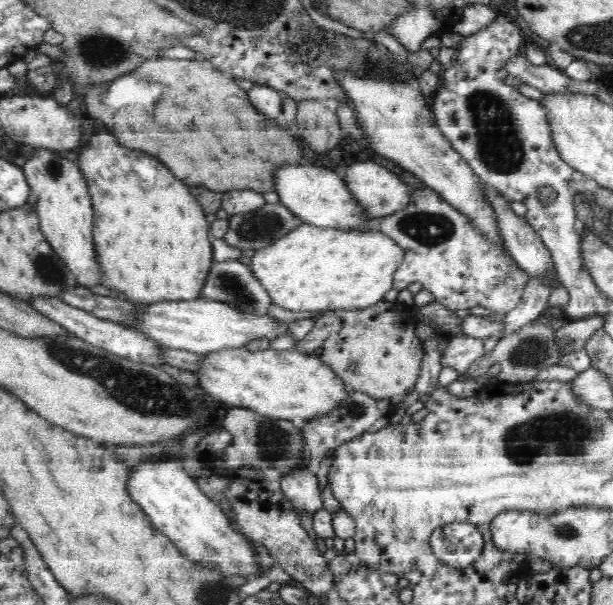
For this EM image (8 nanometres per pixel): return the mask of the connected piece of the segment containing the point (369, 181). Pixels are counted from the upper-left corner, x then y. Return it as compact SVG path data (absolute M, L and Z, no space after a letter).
M354 162L352 166L346 168L346 174L344 174L344 182L350 187L355 198L362 203L366 213L372 215L372 217L380 218L386 217L389 214L396 213L399 210L406 208L410 205L410 186L404 184L396 174L392 174L390 170L382 168L380 164L376 162Z

